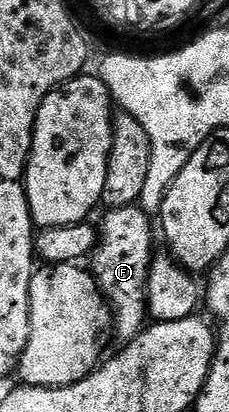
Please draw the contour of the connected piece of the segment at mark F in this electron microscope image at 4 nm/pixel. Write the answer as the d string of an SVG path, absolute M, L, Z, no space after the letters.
M136 204L123 206L122 209L109 209L105 214L106 217L102 219L101 225L99 224L99 236L97 238L97 248L93 250L91 254L91 272L93 277L97 280L97 286L101 288L101 294L104 295L106 301L109 302L109 308L113 310L113 324L115 326L115 333L122 337L122 342L128 343L141 334L141 330L146 328L147 325L147 290L149 287L149 268L153 266L153 258L155 256L155 250L153 250L153 229L155 233L155 225L151 222L150 214L144 213Z

